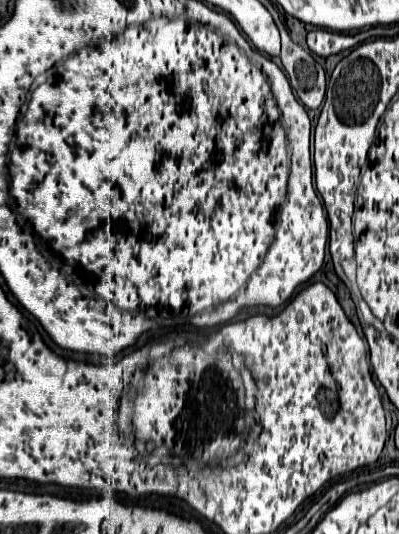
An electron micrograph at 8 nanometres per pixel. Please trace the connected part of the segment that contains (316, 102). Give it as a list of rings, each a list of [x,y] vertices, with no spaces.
[[[289,36],[281,38],[281,64],[289,84],[305,108],[319,108],[325,96],[323,66]]]

